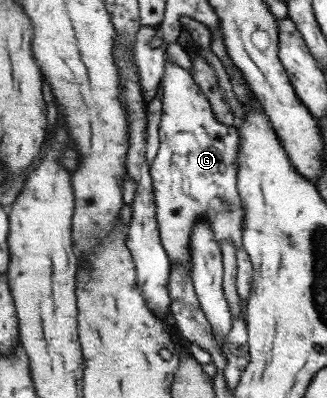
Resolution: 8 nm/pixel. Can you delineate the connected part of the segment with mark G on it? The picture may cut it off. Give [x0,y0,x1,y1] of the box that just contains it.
[151,55,247,269]

